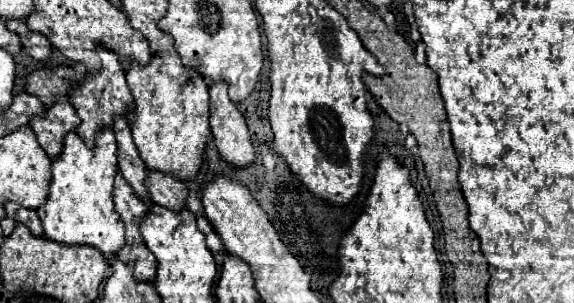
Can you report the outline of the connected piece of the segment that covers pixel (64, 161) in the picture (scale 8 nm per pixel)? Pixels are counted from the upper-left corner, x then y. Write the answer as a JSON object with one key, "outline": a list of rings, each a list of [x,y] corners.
{"outline":[[[104,128],[104,132],[98,132],[94,138],[94,148],[88,148],[86,142],[72,130],[64,136],[64,150],[56,160],[52,160],[52,184],[48,188],[48,200],[38,208],[38,216],[44,226],[44,236],[50,240],[62,242],[62,244],[90,244],[94,248],[100,248],[106,258],[116,254],[124,246],[124,224],[120,216],[114,212],[112,202],[112,186],[114,176],[118,170],[116,162],[116,140],[112,128]]]}

